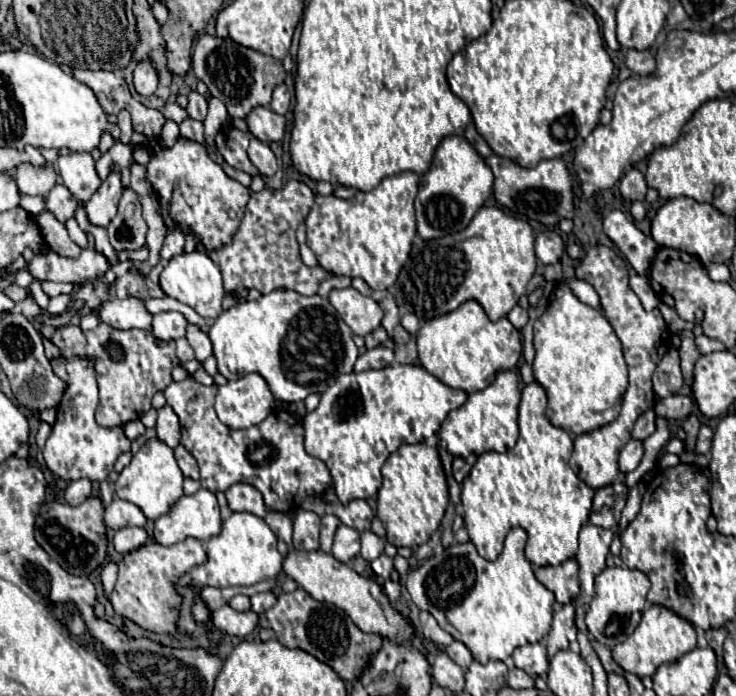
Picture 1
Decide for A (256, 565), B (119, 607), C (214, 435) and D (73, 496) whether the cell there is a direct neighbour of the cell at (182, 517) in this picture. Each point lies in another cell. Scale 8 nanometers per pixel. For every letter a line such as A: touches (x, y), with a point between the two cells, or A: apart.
A: touches (219, 532)
B: touches (178, 542)
C: touches (208, 490)
D: apart

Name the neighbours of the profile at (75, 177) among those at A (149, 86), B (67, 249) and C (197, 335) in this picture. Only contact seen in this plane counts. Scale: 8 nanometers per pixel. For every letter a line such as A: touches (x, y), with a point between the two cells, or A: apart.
A: apart
B: apart
C: apart

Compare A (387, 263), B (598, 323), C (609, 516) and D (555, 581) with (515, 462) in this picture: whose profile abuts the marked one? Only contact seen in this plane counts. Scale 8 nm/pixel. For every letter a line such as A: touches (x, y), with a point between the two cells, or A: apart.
A: apart
B: touches (546, 407)
C: touches (591, 505)
D: touches (555, 565)

